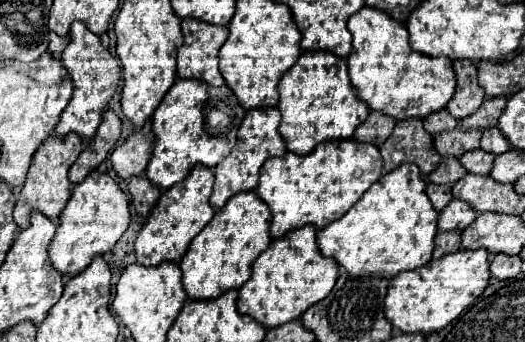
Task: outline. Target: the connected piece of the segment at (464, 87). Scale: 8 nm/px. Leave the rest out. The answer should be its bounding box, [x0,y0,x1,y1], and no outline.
[447,61,485,119]

